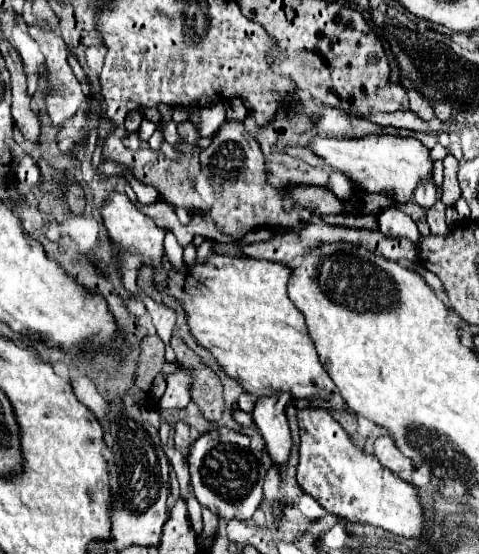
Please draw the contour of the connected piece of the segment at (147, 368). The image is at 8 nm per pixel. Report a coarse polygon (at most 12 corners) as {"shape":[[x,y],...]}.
{"shape":[[157,334],[140,343],[136,385],[148,391],[164,367]]}

